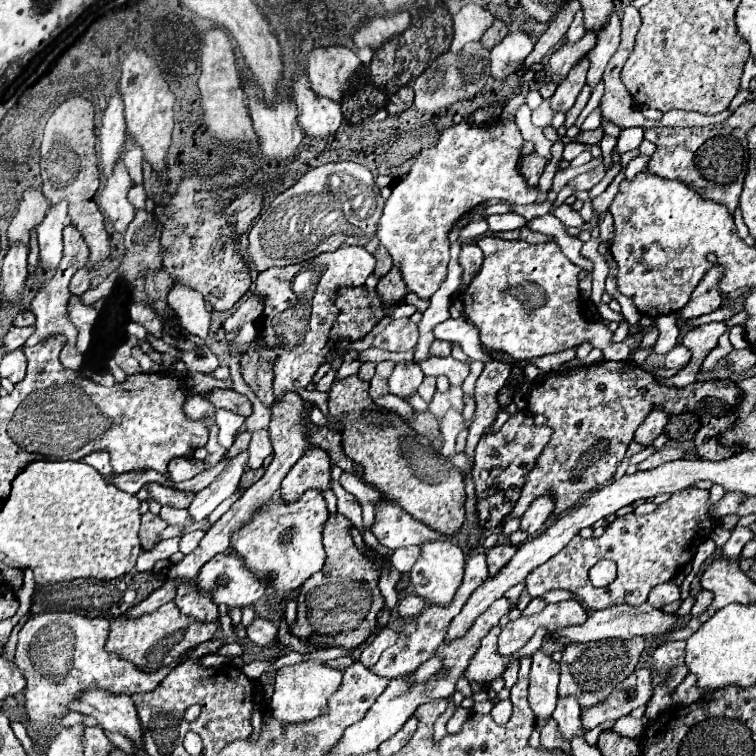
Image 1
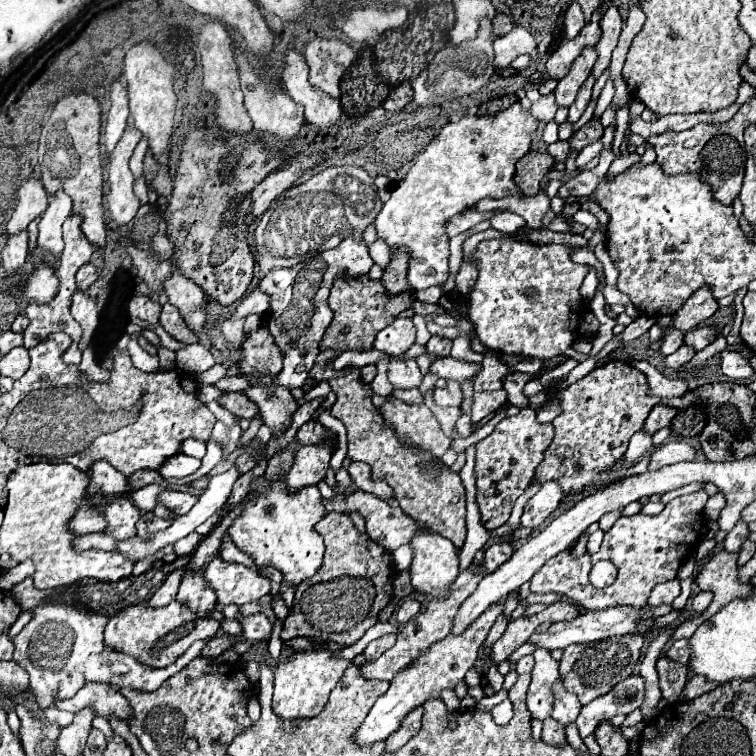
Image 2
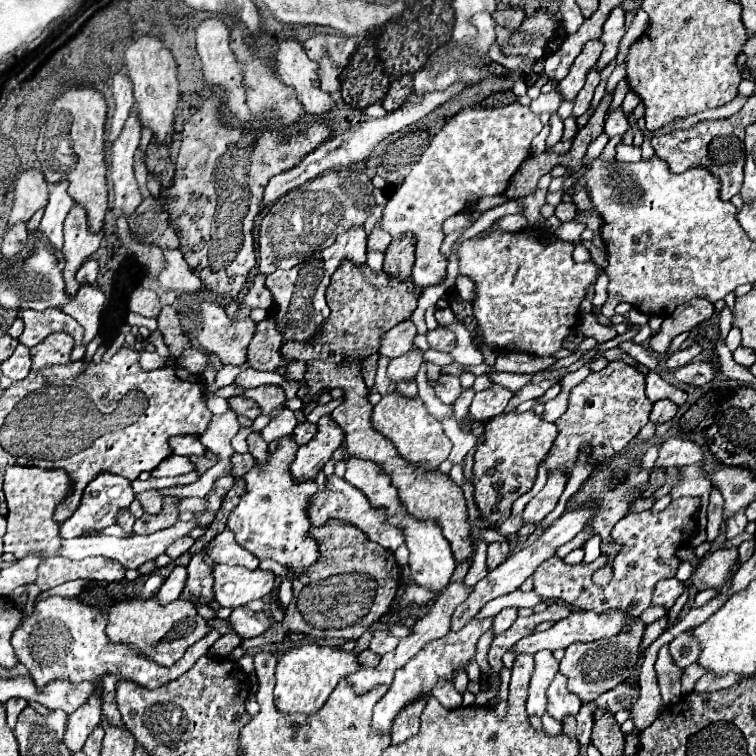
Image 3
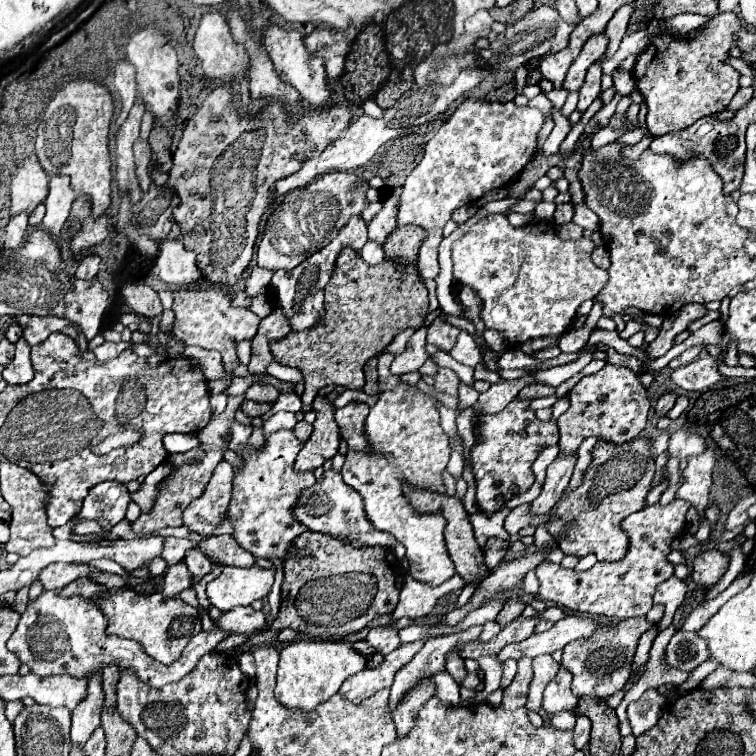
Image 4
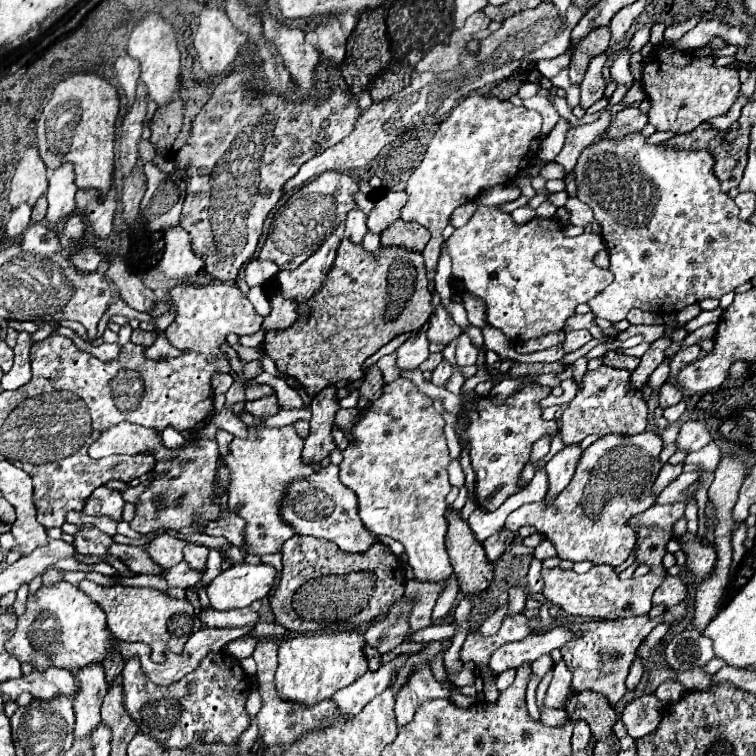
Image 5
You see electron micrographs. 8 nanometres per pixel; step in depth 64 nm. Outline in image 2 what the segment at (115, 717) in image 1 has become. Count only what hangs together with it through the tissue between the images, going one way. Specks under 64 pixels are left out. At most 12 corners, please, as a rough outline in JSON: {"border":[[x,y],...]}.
{"border":[[86,684],[58,710],[90,706],[96,716],[132,718],[128,700],[108,684]]}

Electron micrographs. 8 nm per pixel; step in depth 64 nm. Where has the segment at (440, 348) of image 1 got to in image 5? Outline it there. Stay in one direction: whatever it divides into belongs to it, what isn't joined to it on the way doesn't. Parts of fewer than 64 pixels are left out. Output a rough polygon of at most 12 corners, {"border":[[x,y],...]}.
{"border":[[438,306],[426,336],[436,344],[450,344],[460,336],[460,326]]}

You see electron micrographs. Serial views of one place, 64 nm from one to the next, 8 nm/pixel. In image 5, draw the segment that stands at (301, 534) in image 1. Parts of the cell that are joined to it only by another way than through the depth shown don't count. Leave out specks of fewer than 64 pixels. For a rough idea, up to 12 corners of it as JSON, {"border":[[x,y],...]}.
{"border":[[292,426],[234,438],[228,506],[244,548],[274,554],[296,536],[280,516],[300,460]]}

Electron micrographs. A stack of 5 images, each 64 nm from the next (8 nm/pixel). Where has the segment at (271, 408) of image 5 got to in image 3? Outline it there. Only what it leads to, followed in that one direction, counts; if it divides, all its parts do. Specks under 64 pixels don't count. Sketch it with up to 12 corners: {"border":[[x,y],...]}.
{"border":[[244,396],[228,398],[228,406],[238,416],[254,420],[260,408]]}

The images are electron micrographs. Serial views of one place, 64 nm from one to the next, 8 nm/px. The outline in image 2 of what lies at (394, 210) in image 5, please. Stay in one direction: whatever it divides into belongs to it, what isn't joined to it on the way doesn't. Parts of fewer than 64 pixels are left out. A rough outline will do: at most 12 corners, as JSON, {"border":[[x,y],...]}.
{"border":[[384,240],[370,246],[370,256],[384,270],[392,258]]}

